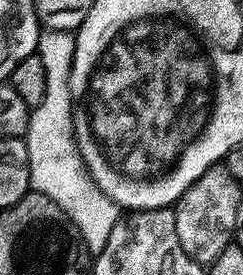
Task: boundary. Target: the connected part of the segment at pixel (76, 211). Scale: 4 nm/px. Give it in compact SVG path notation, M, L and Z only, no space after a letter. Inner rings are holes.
M44 29L39 35L37 53L41 64L45 64L45 100L34 107L33 116L28 117L27 133L25 141L29 152L29 176L31 177L31 190L36 194L49 196L61 212L69 216L69 220L81 232L85 240L87 250L91 255L97 255L101 248L105 248L105 240L109 240L109 232L121 217L120 207L112 201L108 193L103 190L87 175L87 166L79 155L79 146L75 143L75 118L71 115L71 65L73 64L73 52L75 51L75 34L69 30L48 30Z

